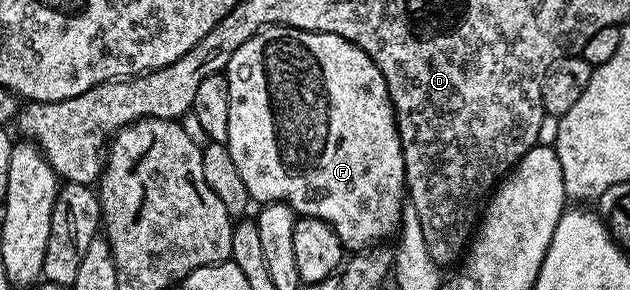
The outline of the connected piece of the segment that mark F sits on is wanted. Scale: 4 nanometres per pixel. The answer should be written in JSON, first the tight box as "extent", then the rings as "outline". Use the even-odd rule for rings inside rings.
{"extent":[226,26,406,252],"outline":[[[268,26],[265,30],[250,36],[250,40],[246,40],[246,44],[242,44],[242,48],[238,48],[234,56],[230,56],[226,77],[230,92],[230,132],[226,145],[234,165],[242,175],[242,181],[246,184],[248,197],[253,203],[284,202],[290,209],[296,211],[299,217],[317,218],[330,224],[330,228],[334,228],[338,240],[348,252],[367,250],[369,246],[381,240],[388,240],[391,234],[393,237],[399,231],[402,215],[405,213],[403,210],[406,210],[406,187],[396,113],[382,72],[378,72],[374,60],[370,60],[370,56],[366,56],[362,48],[350,44],[342,36],[295,30],[289,26]]]}

